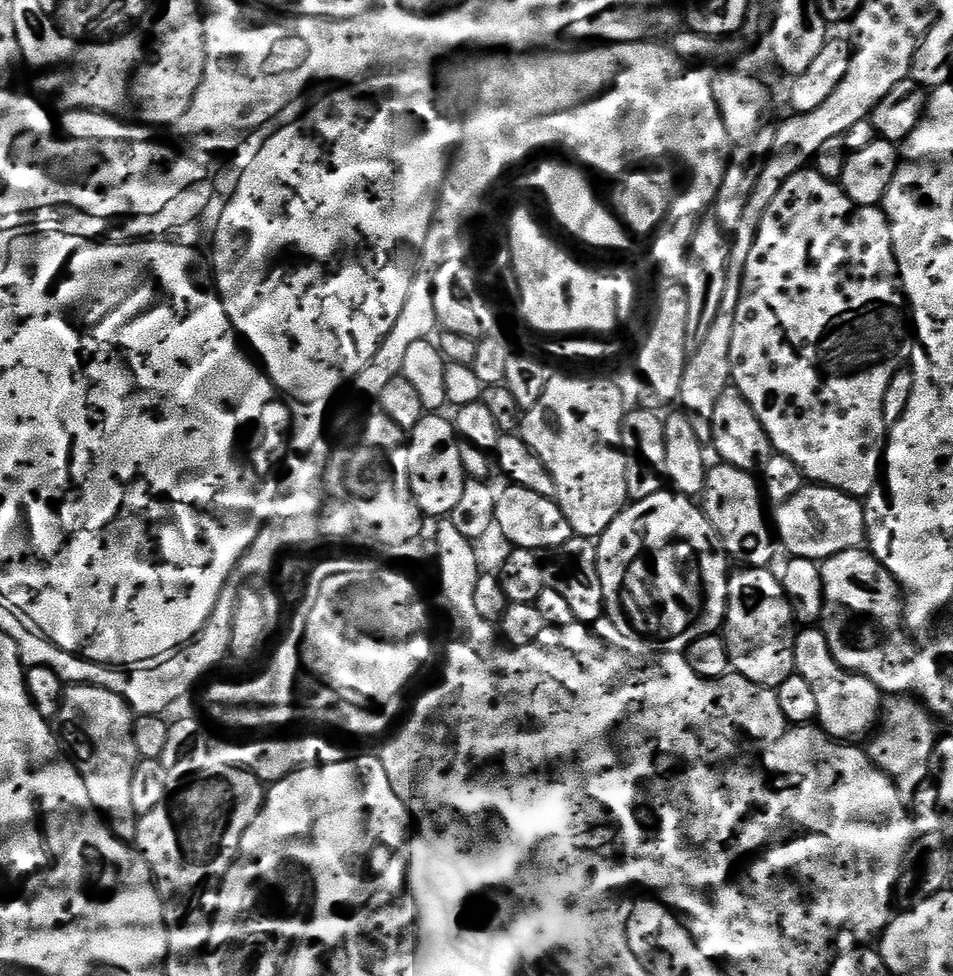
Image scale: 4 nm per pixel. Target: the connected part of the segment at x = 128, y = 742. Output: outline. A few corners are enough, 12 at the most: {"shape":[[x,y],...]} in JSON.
{"shape":[[68,684],[59,735],[112,833],[135,841],[132,706]]}

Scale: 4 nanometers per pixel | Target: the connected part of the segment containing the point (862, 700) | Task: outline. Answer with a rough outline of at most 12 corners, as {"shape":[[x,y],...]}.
{"shape":[[819,627],[794,639],[795,675],[827,736],[856,742],[882,716],[880,688],[845,670]]}

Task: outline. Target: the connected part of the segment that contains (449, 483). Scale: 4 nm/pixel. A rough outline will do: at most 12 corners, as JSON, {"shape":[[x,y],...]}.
{"shape":[[425,414],[408,436],[425,517],[451,517],[466,477],[455,423]]}

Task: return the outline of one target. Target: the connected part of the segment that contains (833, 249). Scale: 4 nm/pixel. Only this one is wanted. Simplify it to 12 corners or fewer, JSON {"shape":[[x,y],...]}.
{"shape":[[786,178],[732,384],[809,481],[866,498],[914,325],[883,207]]}

